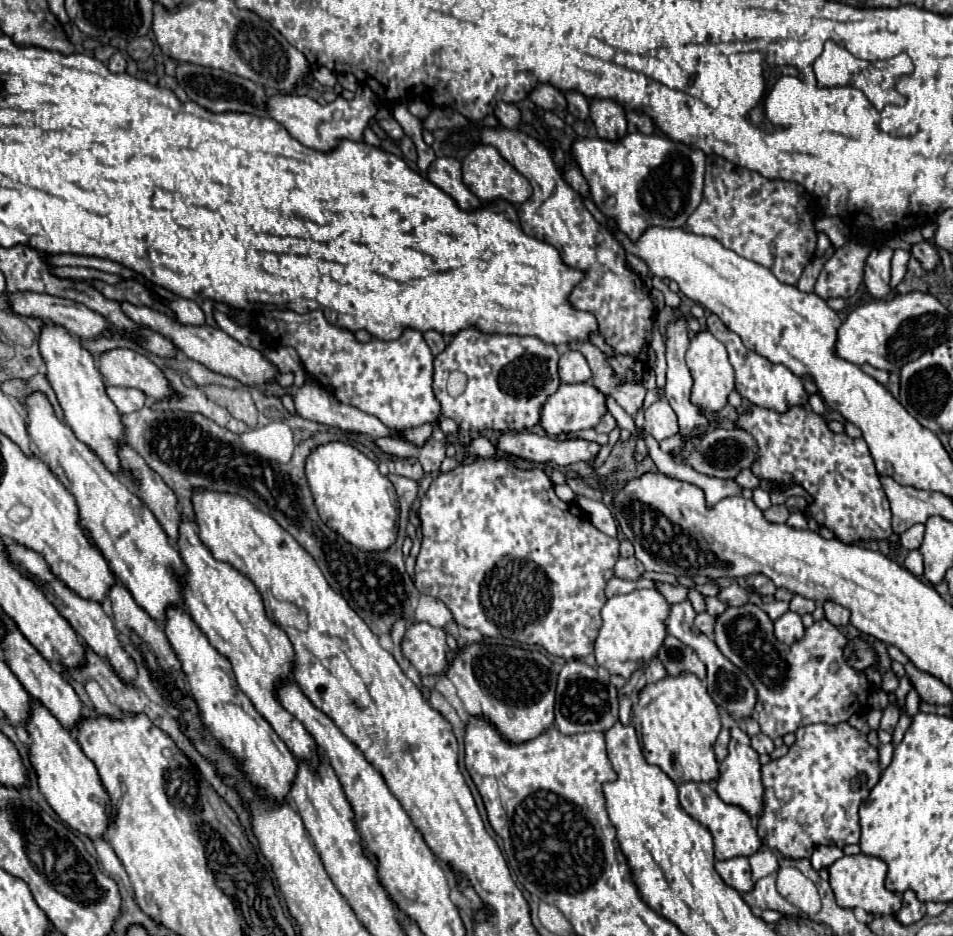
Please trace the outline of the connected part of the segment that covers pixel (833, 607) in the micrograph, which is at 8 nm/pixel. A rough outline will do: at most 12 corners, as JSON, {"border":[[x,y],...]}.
{"border":[[823,602],[825,618],[835,626],[849,624],[849,610],[837,602]]}

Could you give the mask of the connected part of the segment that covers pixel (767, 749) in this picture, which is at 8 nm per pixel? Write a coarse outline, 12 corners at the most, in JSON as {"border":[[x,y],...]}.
{"border":[[765,734],[751,736],[751,746],[759,754],[773,752],[773,740]]}

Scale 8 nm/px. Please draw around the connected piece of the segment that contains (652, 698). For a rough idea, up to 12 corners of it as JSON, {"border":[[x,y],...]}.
{"border":[[697,676],[645,684],[643,756],[675,784],[719,776],[721,718]]}

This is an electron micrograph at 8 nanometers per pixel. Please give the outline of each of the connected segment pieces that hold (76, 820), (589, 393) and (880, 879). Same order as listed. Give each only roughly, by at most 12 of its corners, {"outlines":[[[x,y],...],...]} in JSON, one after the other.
{"outlines":[[[33,704],[27,732],[55,814],[105,838],[109,794],[57,718]],[[589,382],[559,384],[541,408],[549,436],[595,428],[605,396]],[[843,856],[829,866],[841,908],[885,916],[901,894],[885,888],[887,864]]]}

